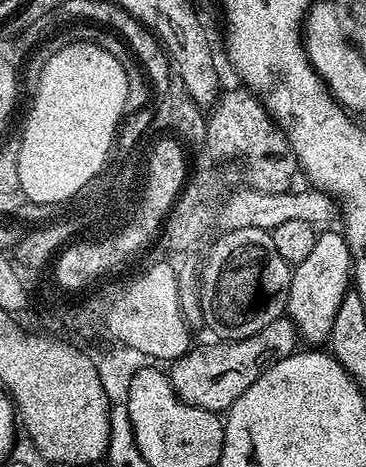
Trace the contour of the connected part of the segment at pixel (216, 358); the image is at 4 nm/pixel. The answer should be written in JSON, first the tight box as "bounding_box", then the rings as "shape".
{"bounding_box":[170,315,300,414],"shape":[[[286,315],[278,317],[273,319],[273,323],[269,323],[269,327],[261,327],[261,331],[257,331],[257,335],[249,335],[245,339],[236,341],[216,340],[215,345],[207,345],[204,349],[192,348],[191,352],[177,358],[170,366],[171,386],[175,394],[185,403],[208,409],[210,413],[222,414],[230,409],[237,398],[245,395],[245,391],[249,391],[249,387],[253,387],[253,383],[257,383],[257,379],[264,371],[296,352],[298,345],[295,344],[300,344],[300,341],[298,328],[291,322],[291,318]]]}

